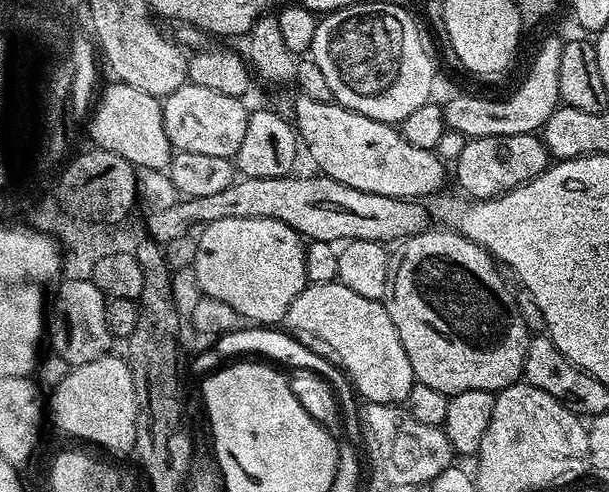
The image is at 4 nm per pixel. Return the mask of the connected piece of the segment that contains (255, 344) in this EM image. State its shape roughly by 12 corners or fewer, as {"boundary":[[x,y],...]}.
{"boundary":[[250,325],[199,350],[210,373],[235,357],[265,357],[315,371],[338,398],[347,437],[363,438],[360,396],[337,362],[293,334]]}

